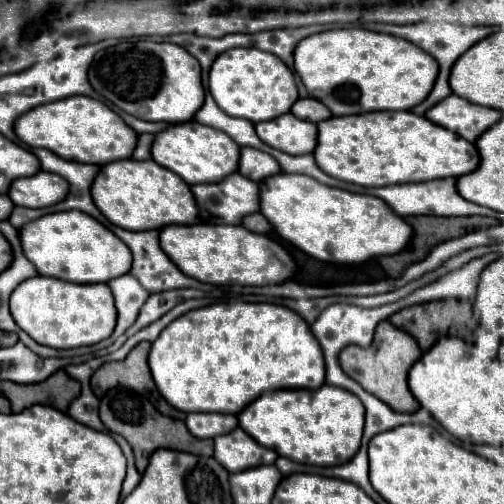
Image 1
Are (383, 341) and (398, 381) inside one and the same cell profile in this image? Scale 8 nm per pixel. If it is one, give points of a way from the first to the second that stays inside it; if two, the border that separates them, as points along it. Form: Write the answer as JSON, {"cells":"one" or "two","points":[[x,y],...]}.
{"cells":"one","points":[[388,361]]}

